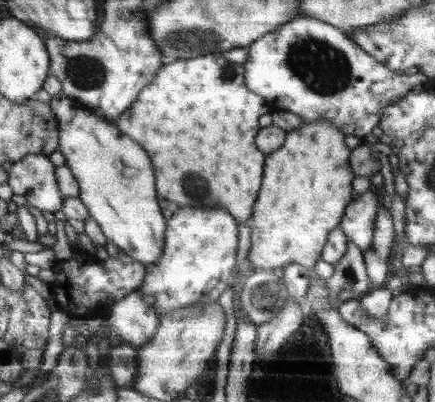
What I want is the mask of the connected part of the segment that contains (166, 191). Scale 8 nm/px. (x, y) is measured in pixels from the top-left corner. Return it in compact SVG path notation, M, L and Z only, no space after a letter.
M222 53L206 54L162 65L152 82L138 93L136 100L116 120L122 135L132 140L148 140L138 144L152 160L156 174L155 189L159 196L177 208L224 207L239 225L241 222L250 223L254 203L260 192L267 155L256 150L254 138L261 129L258 118L271 109L264 97L246 88L244 65L226 60Z

